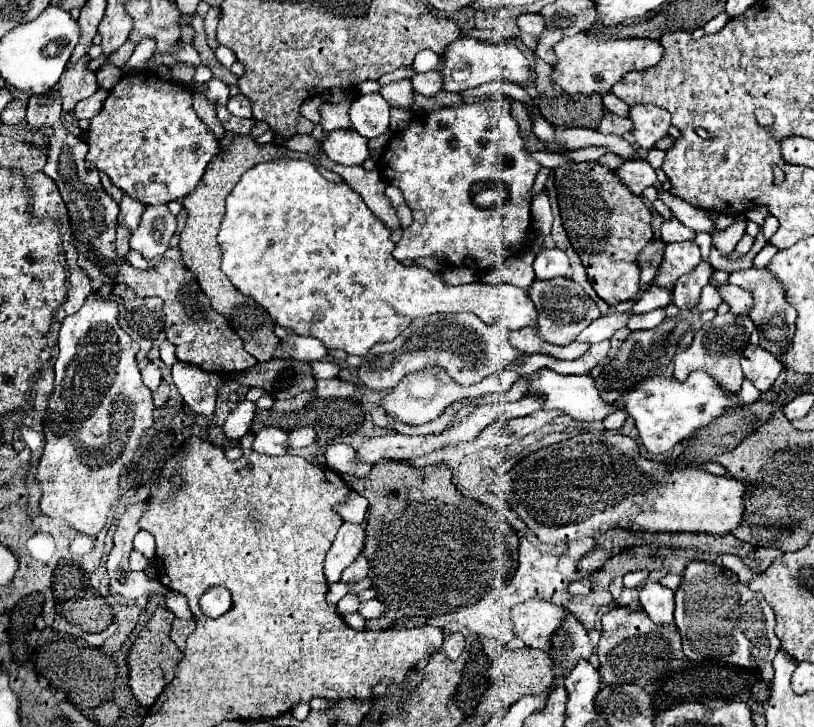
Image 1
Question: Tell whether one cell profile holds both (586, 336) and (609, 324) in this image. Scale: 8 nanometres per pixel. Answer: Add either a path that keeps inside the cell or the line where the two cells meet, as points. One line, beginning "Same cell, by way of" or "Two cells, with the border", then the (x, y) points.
Same cell, by way of (597, 331)

